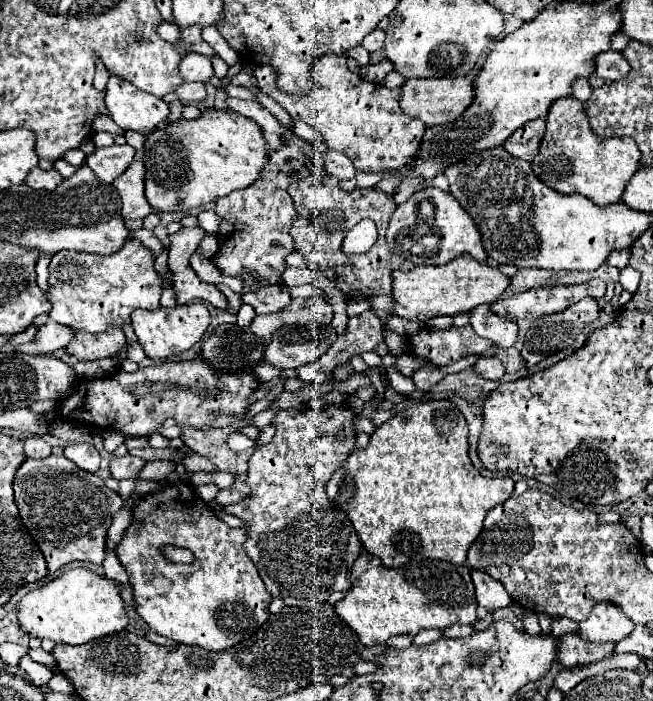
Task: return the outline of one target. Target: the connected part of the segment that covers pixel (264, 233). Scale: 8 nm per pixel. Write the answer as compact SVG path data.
M227 97L227 107L253 119L261 127L269 145L269 163L265 165L259 181L255 181L247 189L233 191L217 199L215 213L221 217L221 225L215 233L219 251L215 253L213 261L221 275L243 277L245 273L251 273L257 279L257 289L263 289L281 283L281 275L287 267L285 257L295 251L295 243L289 235L289 229L297 217L297 211L287 189L293 181L311 175L305 161L315 163L319 155L313 151L311 143L297 137L291 129L283 127L281 121L271 115L269 109L265 109L259 101Z

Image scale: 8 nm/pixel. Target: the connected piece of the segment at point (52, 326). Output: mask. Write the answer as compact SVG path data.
M49 319L45 325L39 327L33 341L21 345L19 351L29 353L29 355L47 355L47 353L67 347L67 343L73 339L73 335L75 335L73 329Z

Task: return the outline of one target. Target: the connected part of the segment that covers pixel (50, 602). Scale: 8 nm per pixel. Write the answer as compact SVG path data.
M85 567L69 569L51 579L47 585L29 591L19 601L17 617L19 625L29 635L35 635L39 639L53 639L67 645L81 645L103 635L119 633L129 625L121 597L121 583L101 577Z

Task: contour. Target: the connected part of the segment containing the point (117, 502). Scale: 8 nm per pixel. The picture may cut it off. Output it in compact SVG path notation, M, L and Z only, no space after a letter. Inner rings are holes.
M51 455L47 459L25 459L23 465L19 465L15 479L13 479L13 491L15 491L15 503L19 507L19 515L41 547L49 571L57 571L63 565L71 561L91 561L91 563L103 563L105 559L105 539L107 529L113 521L113 515L123 507L123 499L111 491L103 479L99 479L93 473L87 473L73 465L73 461L65 457Z

